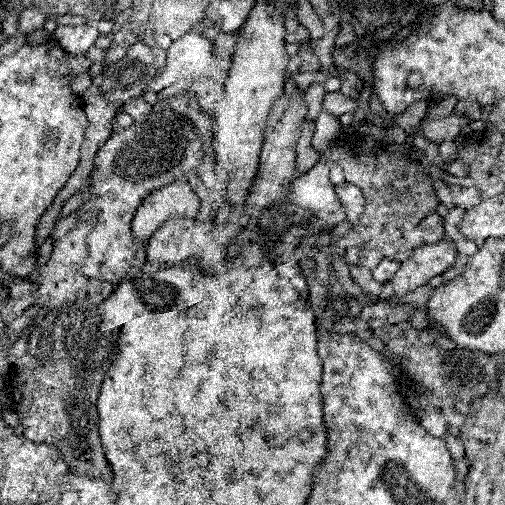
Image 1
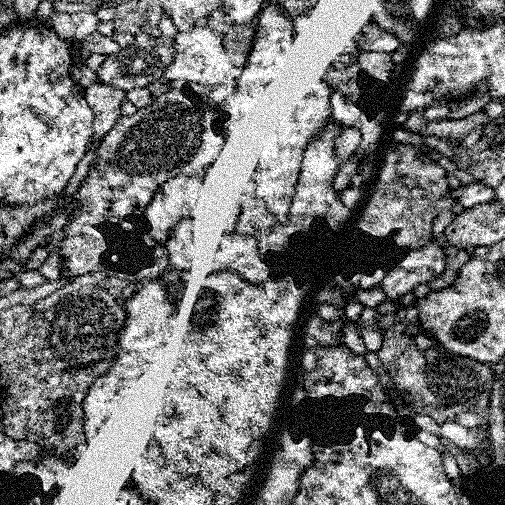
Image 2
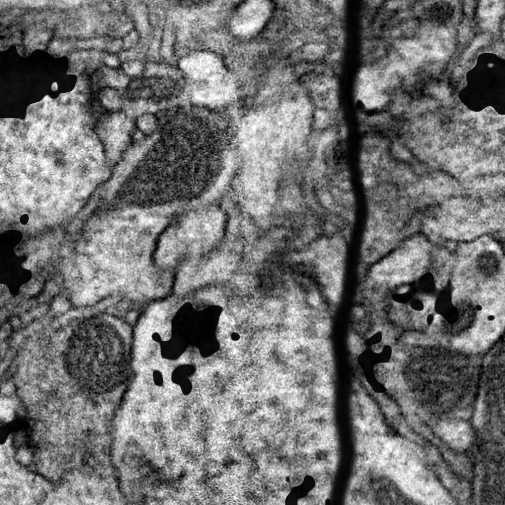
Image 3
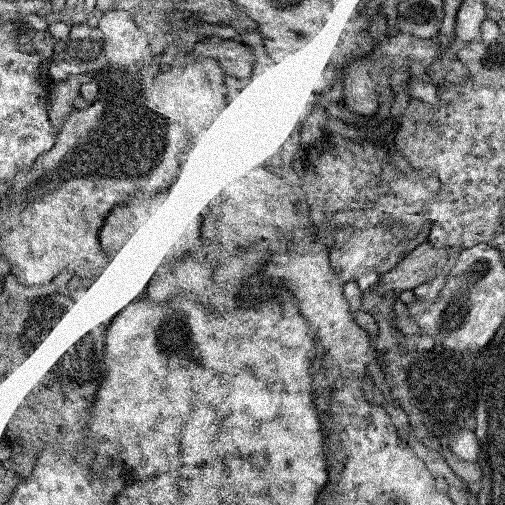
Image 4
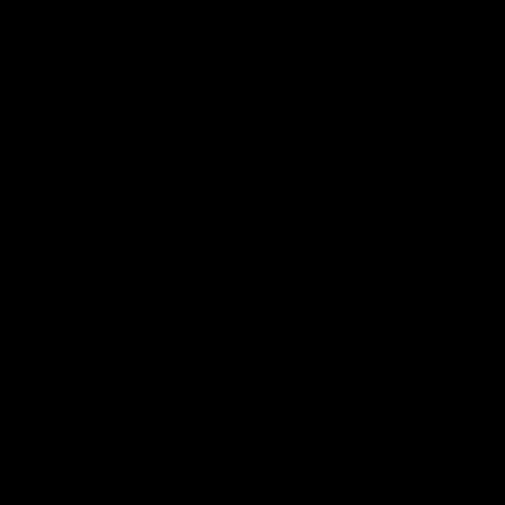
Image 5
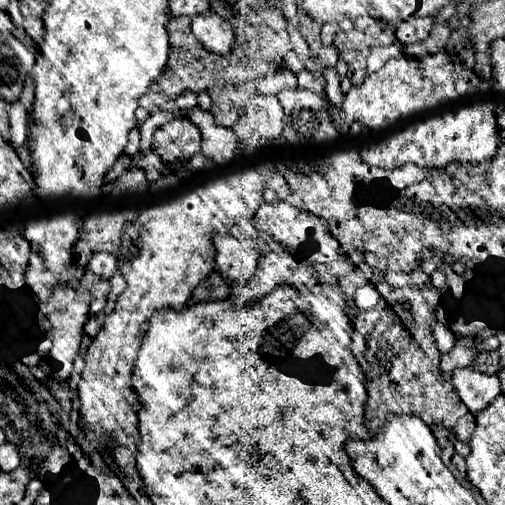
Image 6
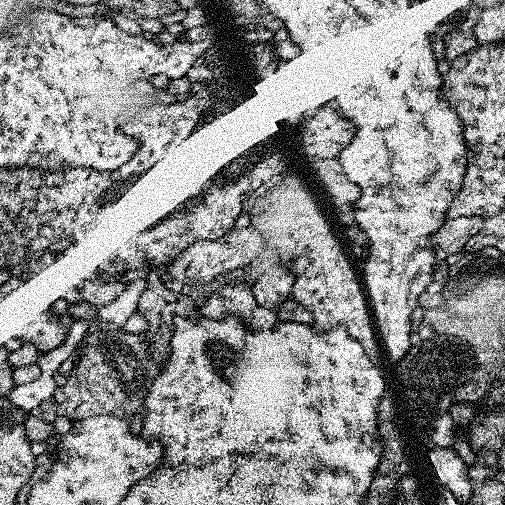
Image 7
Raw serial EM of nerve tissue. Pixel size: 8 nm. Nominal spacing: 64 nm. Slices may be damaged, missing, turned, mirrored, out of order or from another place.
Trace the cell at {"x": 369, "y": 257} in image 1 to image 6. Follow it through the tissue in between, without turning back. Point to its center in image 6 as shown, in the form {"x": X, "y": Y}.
{"x": 116, "y": 284}

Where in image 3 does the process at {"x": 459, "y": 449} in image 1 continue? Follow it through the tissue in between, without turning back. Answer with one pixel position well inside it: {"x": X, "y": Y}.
{"x": 447, "y": 478}

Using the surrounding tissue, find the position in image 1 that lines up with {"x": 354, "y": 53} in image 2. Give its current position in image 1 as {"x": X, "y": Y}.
{"x": 304, "y": 41}

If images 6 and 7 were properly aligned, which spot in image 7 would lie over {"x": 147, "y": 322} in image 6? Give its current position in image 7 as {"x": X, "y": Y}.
{"x": 352, "y": 327}

